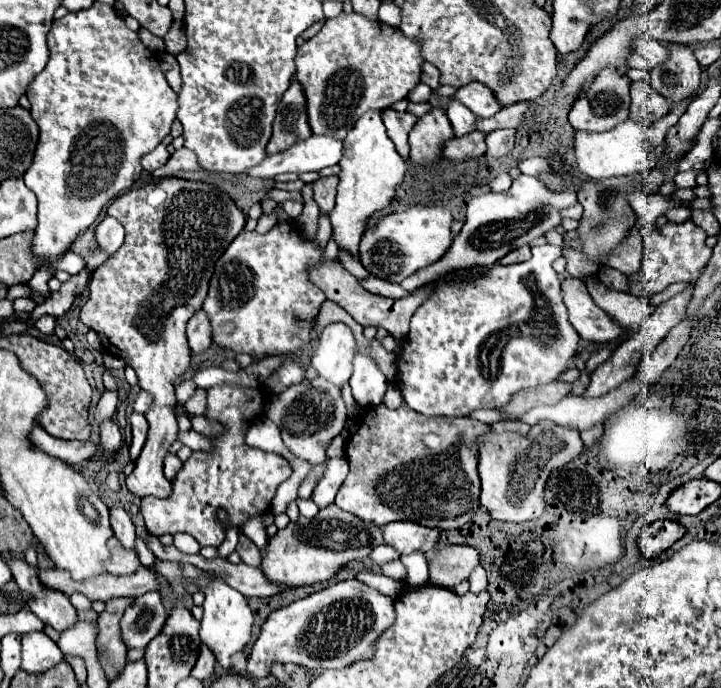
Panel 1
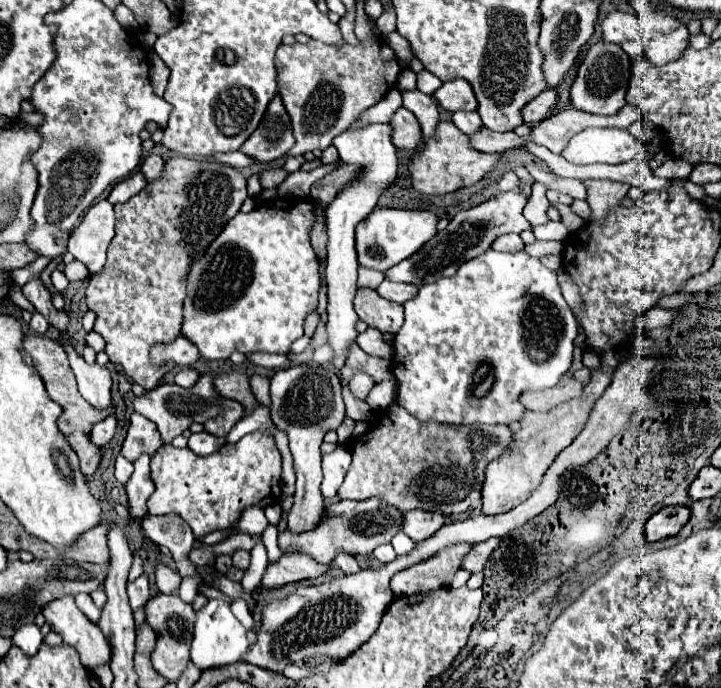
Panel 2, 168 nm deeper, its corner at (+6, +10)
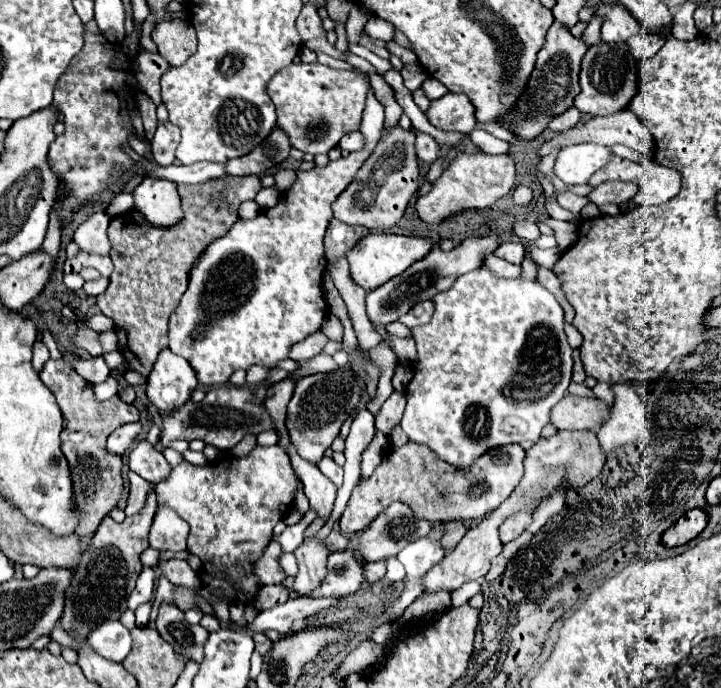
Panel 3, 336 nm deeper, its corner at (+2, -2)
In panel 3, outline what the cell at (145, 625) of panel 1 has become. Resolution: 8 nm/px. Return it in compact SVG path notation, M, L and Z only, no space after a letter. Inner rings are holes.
M143 568L143 572L137 578L137 586L129 596L129 608L137 610L137 606L141 606L145 602L151 602L153 588L155 588L155 570L153 568Z

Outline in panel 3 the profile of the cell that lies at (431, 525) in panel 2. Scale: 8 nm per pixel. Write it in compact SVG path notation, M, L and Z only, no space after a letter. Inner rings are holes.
M453 520L453 522L447 522L445 524L445 536L443 536L443 548L447 552L451 552L453 546L457 546L461 542L461 538L465 536L467 528L465 528L465 522L463 520Z

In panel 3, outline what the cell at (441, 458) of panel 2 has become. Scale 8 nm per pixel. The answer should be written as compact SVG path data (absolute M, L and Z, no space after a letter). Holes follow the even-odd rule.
M407 442L405 446L389 452L371 478L355 486L339 520L339 530L341 534L357 534L365 530L373 518L385 510L385 506L397 500L409 504L419 518L429 522L483 518L511 496L523 476L523 458L525 450L519 444L509 444L489 450L469 470L459 470L439 460L427 446Z

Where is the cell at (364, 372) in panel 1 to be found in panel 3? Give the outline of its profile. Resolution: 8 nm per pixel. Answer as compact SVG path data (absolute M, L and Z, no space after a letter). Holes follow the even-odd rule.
M363 408L357 412L353 424L351 424L351 432L345 440L345 482L343 486L337 490L337 500L335 500L335 508L331 512L331 516L327 523L320 529L317 533L319 541L326 547L328 554L333 553L334 551L331 548L328 548L327 536L332 530L335 522L337 522L343 510L345 510L345 504L349 502L349 492L353 492L357 480L359 480L359 462L361 462L361 454L363 450L369 446L369 442L373 440L375 436L375 416Z

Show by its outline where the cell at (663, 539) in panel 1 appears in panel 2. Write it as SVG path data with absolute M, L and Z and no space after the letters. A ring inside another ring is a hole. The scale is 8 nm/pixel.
M667 506L667 508L659 510L653 518L649 518L649 522L645 526L647 542L657 542L657 540L675 536L689 520L689 514L691 512L687 506Z

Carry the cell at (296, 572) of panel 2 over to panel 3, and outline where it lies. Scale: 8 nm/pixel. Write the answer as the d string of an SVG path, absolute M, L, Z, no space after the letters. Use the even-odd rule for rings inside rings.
M353 550L333 552L327 564L325 582L313 590L311 596L335 596L335 594L351 594L365 582L363 562L355 556Z

